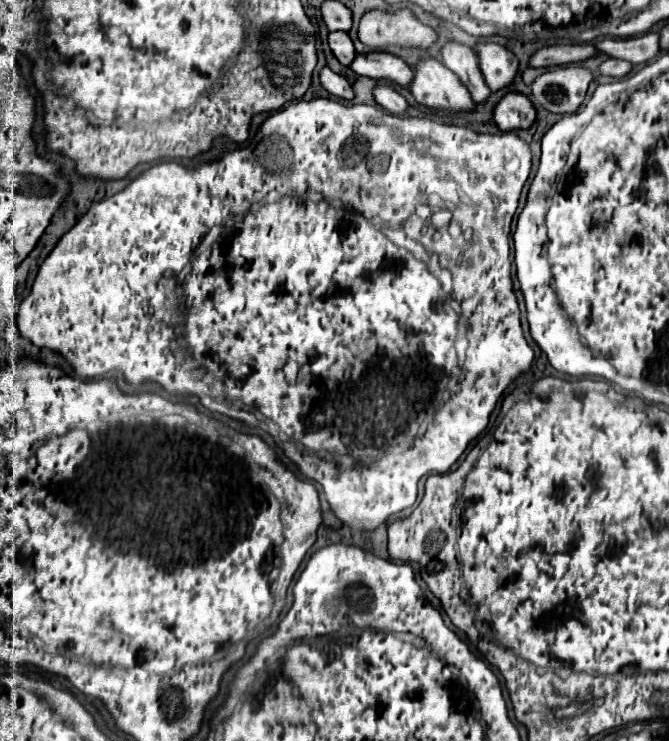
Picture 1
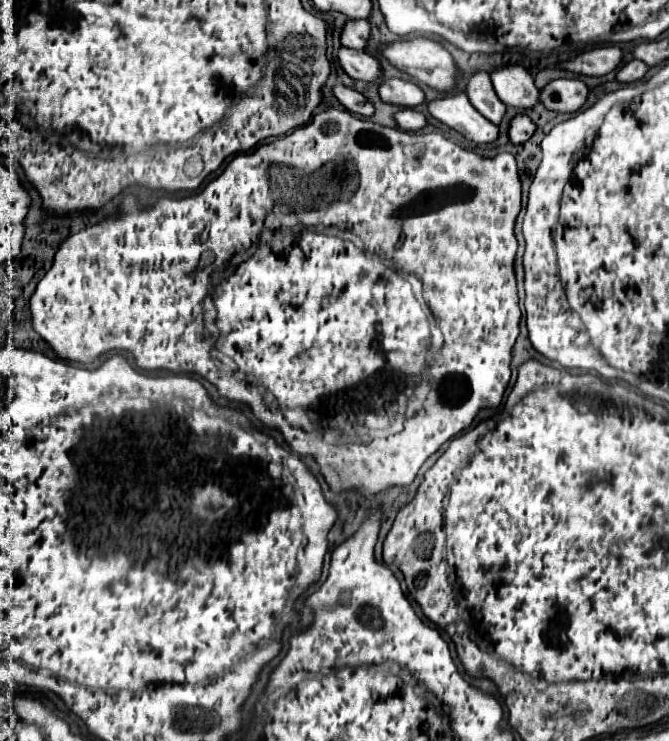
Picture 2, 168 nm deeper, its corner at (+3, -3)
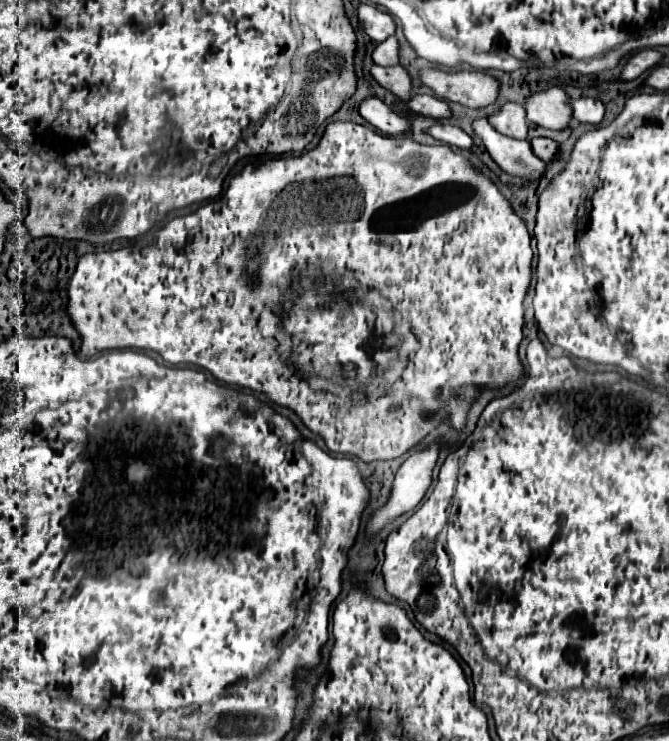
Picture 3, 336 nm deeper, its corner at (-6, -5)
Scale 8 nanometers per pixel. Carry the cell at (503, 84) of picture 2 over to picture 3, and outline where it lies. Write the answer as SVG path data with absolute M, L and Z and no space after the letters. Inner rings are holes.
M558 86L532 94L526 102L526 114L530 122L550 130L566 130L574 120L570 98Z

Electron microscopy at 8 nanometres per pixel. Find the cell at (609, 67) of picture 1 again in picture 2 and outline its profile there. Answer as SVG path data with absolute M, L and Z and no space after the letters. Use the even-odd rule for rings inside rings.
M631 60L627 64L623 64L619 70L617 70L617 80L623 82L623 84L631 84L631 82L637 82L641 80L645 74L647 74L649 66L643 64L641 60Z

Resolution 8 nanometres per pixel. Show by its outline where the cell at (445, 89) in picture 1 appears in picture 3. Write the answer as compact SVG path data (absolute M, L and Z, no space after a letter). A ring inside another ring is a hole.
M476 120L474 132L484 140L488 154L506 174L522 178L524 182L536 182L546 174L546 164L532 152L530 142L502 136L488 126L488 120Z

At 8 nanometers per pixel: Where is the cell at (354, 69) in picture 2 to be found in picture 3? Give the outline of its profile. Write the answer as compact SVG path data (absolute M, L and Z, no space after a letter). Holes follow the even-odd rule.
M372 66L370 72L372 72L374 80L378 80L380 86L384 86L390 92L394 92L402 102L408 102L410 96L414 96L412 78L406 72L406 68L402 68L402 66L392 66L392 68Z

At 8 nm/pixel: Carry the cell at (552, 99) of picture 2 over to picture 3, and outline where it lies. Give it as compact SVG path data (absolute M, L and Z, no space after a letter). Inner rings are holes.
M594 98L572 100L572 110L574 110L574 118L582 124L598 126L604 118L604 104L600 100L594 100Z

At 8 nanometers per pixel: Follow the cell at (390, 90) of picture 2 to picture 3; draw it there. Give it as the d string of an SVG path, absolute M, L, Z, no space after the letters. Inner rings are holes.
M414 96L410 102L408 102L408 108L414 110L416 114L422 114L422 116L428 116L428 118L436 118L436 120L448 120L452 116L452 110L448 106L446 100L442 98L436 98L436 96Z

